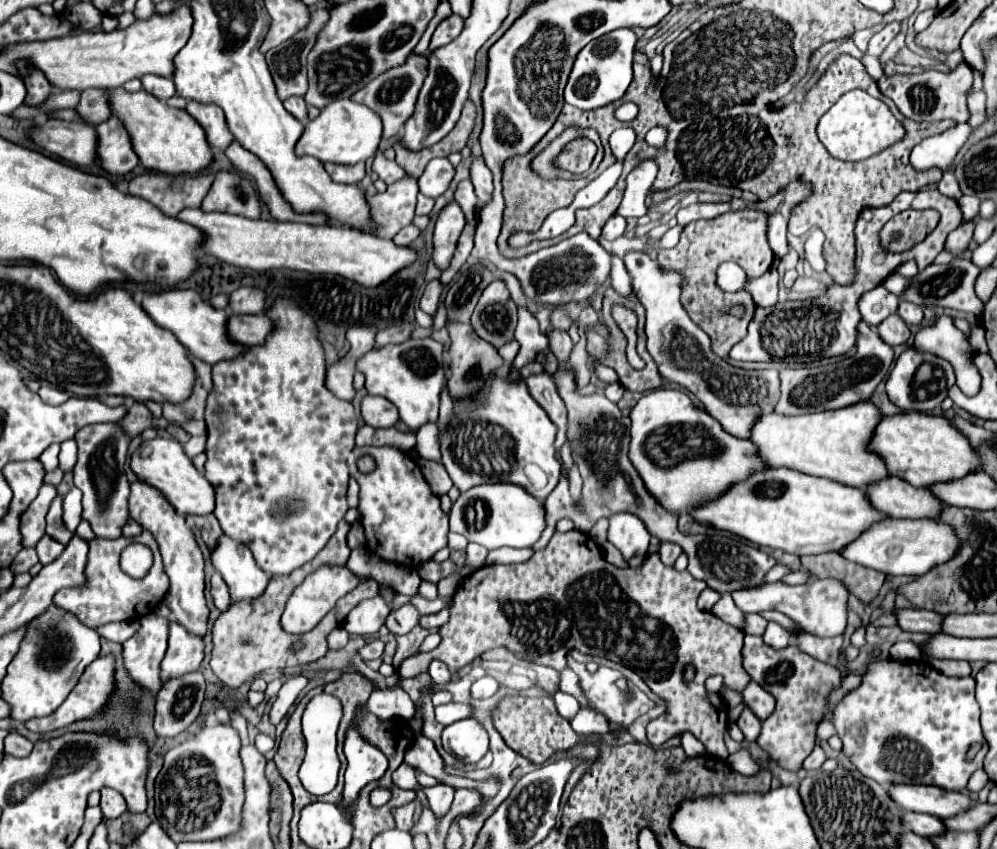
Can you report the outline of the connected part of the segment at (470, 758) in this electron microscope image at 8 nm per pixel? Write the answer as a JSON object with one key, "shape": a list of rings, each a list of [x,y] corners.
{"shape":[[[471,718],[445,726],[441,740],[443,740],[443,748],[465,764],[479,762],[489,750],[487,732],[481,728],[479,722]]]}

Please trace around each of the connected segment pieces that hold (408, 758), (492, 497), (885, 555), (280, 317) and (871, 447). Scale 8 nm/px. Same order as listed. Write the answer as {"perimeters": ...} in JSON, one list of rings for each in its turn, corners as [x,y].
{"perimeters":[[[[415,736],[405,752],[405,762],[421,772],[453,787],[473,788],[475,782],[464,777],[449,775],[444,770],[444,761],[437,751],[435,744],[425,736]]],[[[483,484],[463,492],[451,506],[451,532],[465,536],[469,542],[495,548],[531,548],[543,528],[545,528],[545,510],[543,502],[531,498],[521,486],[511,484]]],[[[885,518],[871,524],[857,540],[847,544],[839,554],[849,562],[879,570],[889,576],[901,576],[901,574],[919,576],[925,574],[925,570],[931,570],[931,566],[939,562],[947,562],[947,558],[951,558],[957,550],[959,550],[959,540],[955,538],[951,526],[935,524],[929,518],[925,520]]],[[[277,296],[265,316],[273,322],[273,330],[263,344],[251,346],[237,358],[213,366],[213,390],[205,406],[207,462],[203,476],[215,488],[213,514],[223,532],[245,542],[259,568],[275,576],[289,574],[313,560],[343,520],[349,508],[347,456],[355,448],[359,424],[353,404],[335,398],[325,386],[327,364],[315,320],[287,296]]],[[[921,412],[883,416],[867,442],[867,452],[879,456],[891,476],[897,476],[915,488],[925,488],[931,482],[947,482],[947,478],[963,478],[967,470],[979,470],[979,454],[967,446],[963,434],[957,434],[943,416]]]]}

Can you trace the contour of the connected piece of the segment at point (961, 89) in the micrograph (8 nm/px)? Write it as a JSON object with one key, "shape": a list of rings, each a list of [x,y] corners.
{"shape":[[[961,64],[957,70],[943,74],[937,70],[925,70],[921,74],[897,74],[897,76],[883,76],[877,84],[879,90],[889,96],[899,112],[915,122],[935,122],[935,120],[955,120],[955,122],[967,122],[967,90],[971,88],[971,70],[967,64]]]}

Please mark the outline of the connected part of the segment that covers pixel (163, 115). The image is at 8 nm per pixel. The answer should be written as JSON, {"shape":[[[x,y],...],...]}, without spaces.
{"shape":[[[111,88],[107,90],[107,100],[111,104],[111,112],[125,126],[141,166],[147,170],[167,174],[195,174],[211,162],[211,148],[207,146],[203,128],[185,110],[171,108],[145,90],[127,92],[125,88]]]}

